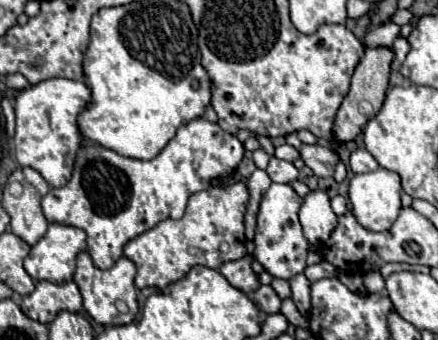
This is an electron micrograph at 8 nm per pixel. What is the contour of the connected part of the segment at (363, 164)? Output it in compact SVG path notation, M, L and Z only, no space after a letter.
M353 150L351 152L351 158L349 158L349 166L355 174L361 174L361 172L371 172L371 170L377 170L379 164L375 162L375 158L367 152L367 150Z

